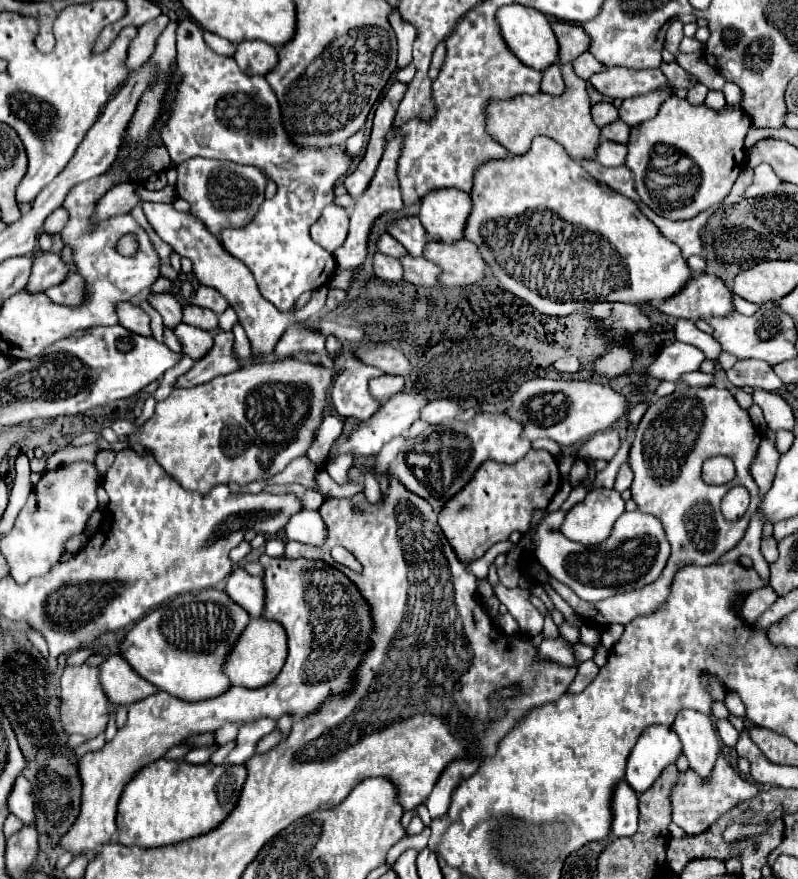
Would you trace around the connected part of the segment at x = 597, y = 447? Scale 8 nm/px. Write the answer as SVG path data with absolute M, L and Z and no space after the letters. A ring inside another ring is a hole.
M606 430L606 432L598 432L598 436L592 436L590 440L586 440L580 450L578 450L578 458L590 458L590 460L612 460L614 454L620 450L622 446L622 438L618 436L618 432L614 430Z

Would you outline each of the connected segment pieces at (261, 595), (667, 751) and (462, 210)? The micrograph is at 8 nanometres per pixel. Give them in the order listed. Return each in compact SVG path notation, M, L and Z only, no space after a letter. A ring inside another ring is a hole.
M238 566L230 572L224 590L230 596L230 600L236 600L236 604L242 606L246 612L250 612L252 618L262 614L266 588L260 576L250 576L244 568Z
M654 724L642 732L626 764L626 782L642 794L660 776L662 768L672 764L682 746L670 726Z
M440 188L420 200L418 218L432 240L454 242L464 236L462 230L470 210L470 194L456 188Z

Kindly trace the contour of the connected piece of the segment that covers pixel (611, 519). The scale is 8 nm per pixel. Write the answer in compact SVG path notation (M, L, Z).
M594 488L568 514L560 532L580 544L602 544L624 512L624 500L614 488Z

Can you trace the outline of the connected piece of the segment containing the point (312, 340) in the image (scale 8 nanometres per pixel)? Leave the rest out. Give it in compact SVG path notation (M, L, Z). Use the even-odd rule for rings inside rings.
M292 324L274 348L276 360L294 358L296 352L324 352L324 336L306 330L302 324Z

